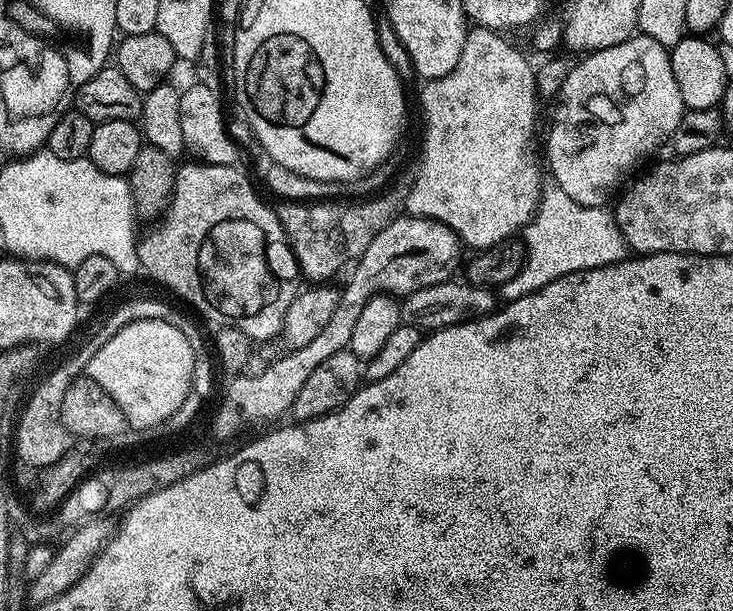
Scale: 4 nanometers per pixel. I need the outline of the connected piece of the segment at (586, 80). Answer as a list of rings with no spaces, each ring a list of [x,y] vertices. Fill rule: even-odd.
[[[643,34],[633,35],[632,39],[622,42],[618,46],[610,46],[603,48],[597,52],[589,52],[575,66],[574,70],[570,70],[570,78],[566,78],[566,82],[560,87],[558,93],[558,101],[560,105],[556,108],[556,121],[552,124],[552,129],[548,132],[548,168],[552,171],[555,187],[566,190],[566,194],[574,202],[578,202],[582,206],[590,206],[591,208],[603,208],[613,199],[612,187],[635,166],[639,160],[644,160],[660,143],[667,141],[674,134],[674,130],[678,126],[678,122],[682,122],[685,114],[684,103],[682,102],[682,94],[678,91],[678,82],[674,82],[674,70],[672,69],[672,57],[669,49],[663,48],[658,42],[654,42],[654,38]]]

